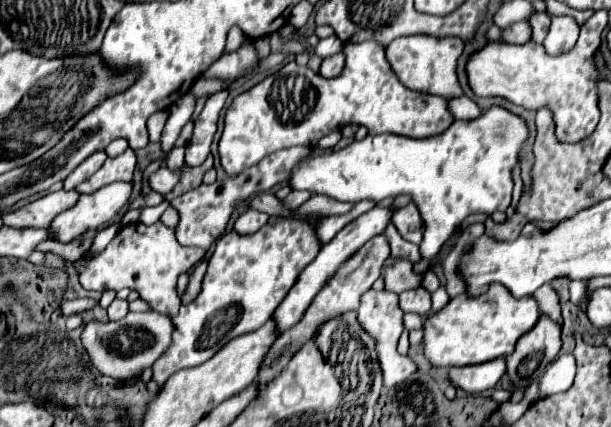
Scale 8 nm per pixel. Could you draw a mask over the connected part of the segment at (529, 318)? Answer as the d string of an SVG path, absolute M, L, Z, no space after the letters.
M491 286L485 294L481 294L479 298L467 298L467 294L455 296L453 300L449 300L449 304L429 316L425 320L425 356L429 358L429 362L433 366L445 366L445 368L453 368L453 366L469 366L469 364L483 364L495 358L505 358L515 350L517 340L527 334L535 322L539 320L541 312L539 306L535 308L535 298L527 296L527 298L511 298L511 294L507 294L507 290L503 290L503 286Z

